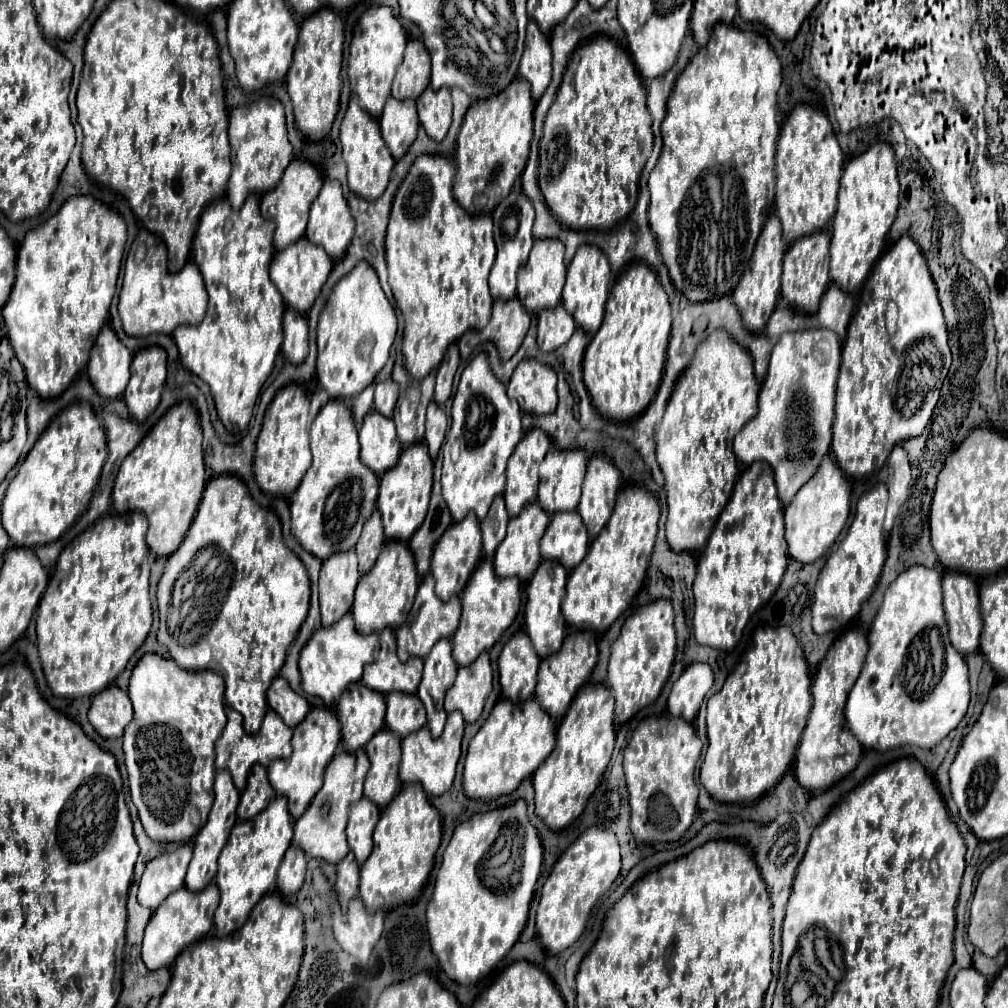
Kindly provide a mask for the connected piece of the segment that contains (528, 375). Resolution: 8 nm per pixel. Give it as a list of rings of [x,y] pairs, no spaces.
[[[534,359],[520,361],[508,383],[508,397],[514,399],[524,413],[552,413],[558,405],[554,369]]]

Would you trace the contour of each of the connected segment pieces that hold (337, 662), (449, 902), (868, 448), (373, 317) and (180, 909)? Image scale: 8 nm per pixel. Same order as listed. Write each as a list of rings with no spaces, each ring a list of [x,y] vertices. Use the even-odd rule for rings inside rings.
[[[344,615],[336,625],[318,629],[312,639],[304,645],[300,653],[300,677],[302,677],[302,689],[308,695],[320,697],[328,707],[334,707],[340,699],[340,693],[348,689],[348,685],[360,681],[364,665],[376,661],[380,651],[378,635],[358,635],[354,629],[352,615]]]
[[[518,799],[510,807],[502,807],[490,813],[478,813],[456,827],[454,837],[444,851],[434,897],[426,909],[432,953],[450,979],[460,985],[474,985],[484,979],[514,947],[528,919],[534,885],[540,877],[540,865],[542,843],[538,831],[528,821],[526,803],[522,799]]]
[[[900,237],[876,263],[870,281],[864,285],[862,305],[856,307],[856,313],[848,327],[848,337],[842,347],[842,365],[836,391],[836,419],[834,419],[834,437],[832,453],[838,467],[854,477],[866,477],[874,471],[880,471],[890,455],[890,451],[912,437],[918,437],[928,425],[932,411],[940,397],[940,381],[948,375],[952,365],[952,351],[948,345],[948,329],[944,313],[938,301],[936,285],[926,265],[926,257],[920,247],[908,237]],[[888,303],[896,303],[898,318],[896,332],[889,334],[884,325],[884,315]]]
[[[356,265],[330,295],[318,323],[318,379],[332,399],[350,401],[362,393],[384,367],[396,337],[396,315],[386,299],[376,271],[370,265]]]
[[[210,883],[206,889],[202,889],[198,893],[192,893],[186,887],[172,893],[172,897],[168,897],[168,901],[164,901],[164,905],[160,905],[160,909],[156,909],[152,913],[152,919],[146,927],[144,943],[142,943],[144,965],[150,971],[160,969],[160,967],[170,967],[174,963],[174,959],[188,945],[192,945],[192,941],[204,939],[212,929],[212,923],[214,923],[212,917],[214,917],[218,903],[220,903],[220,891],[214,883]]]

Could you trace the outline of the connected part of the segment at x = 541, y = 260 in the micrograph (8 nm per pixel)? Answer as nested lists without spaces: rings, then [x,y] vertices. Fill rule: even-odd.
[[[536,239],[528,263],[518,273],[518,299],[526,311],[544,311],[560,305],[562,287],[566,281],[564,245],[558,239]]]

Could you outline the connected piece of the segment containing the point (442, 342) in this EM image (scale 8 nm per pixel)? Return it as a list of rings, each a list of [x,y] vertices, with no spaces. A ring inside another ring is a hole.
[[[420,155],[394,197],[386,233],[388,279],[406,323],[402,339],[404,367],[416,381],[422,381],[428,373],[432,373],[440,365],[448,345],[460,339],[468,329],[484,329],[490,321],[494,303],[488,289],[488,275],[496,259],[492,217],[489,213],[470,215],[458,207],[452,197],[454,175],[456,167],[448,157]]]

